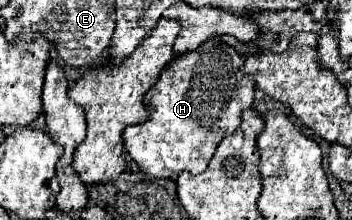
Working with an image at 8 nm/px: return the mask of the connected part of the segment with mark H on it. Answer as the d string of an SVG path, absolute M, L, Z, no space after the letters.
M220 38L206 40L198 50L176 56L158 82L144 94L150 112L148 122L124 130L124 148L144 174L154 178L176 178L180 172L200 174L206 170L216 146L232 134L242 112L254 102L254 80L242 72L242 56Z

